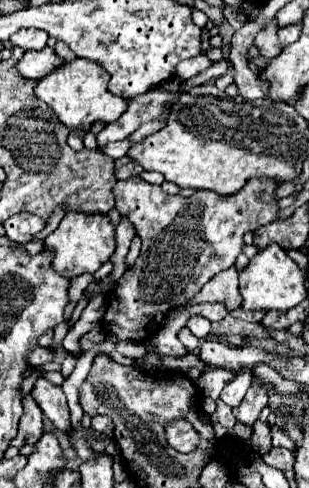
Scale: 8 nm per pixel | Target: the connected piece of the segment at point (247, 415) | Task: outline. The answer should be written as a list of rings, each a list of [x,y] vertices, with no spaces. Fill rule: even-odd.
[[[255,382],[255,384],[247,390],[241,406],[237,408],[237,420],[239,420],[241,424],[253,426],[253,424],[257,422],[261,410],[267,406],[267,398],[269,398],[269,386],[261,384],[261,382],[259,382],[259,384]]]

